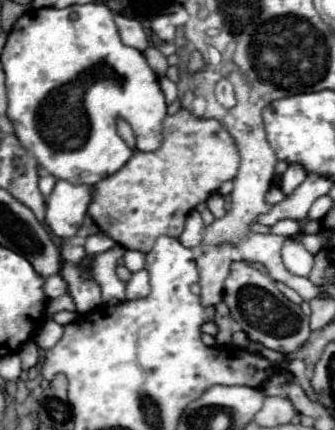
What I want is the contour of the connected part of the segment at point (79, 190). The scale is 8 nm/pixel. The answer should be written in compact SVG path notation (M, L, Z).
M56 181L54 191L46 199L46 223L60 239L70 239L76 235L78 227L84 221L86 209L92 201L94 187Z

